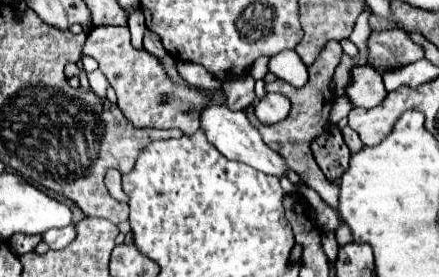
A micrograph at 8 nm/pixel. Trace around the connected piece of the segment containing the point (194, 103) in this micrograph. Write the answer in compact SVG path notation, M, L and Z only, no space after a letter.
M107 25L107 27L93 27L89 31L89 35L87 35L83 53L91 55L99 63L99 69L105 73L105 77L109 79L111 87L117 93L117 103L119 103L121 111L125 113L125 117L135 127L157 127L157 129L173 129L175 127L175 129L181 129L185 135L193 135L199 129L199 109L203 109L203 105L211 103L213 91L199 89L199 87L193 87L193 85L173 83L171 77L167 75L163 63L155 55L151 55L145 49L135 49L131 45L129 27L117 27L117 39L113 39L109 29L113 29L113 27L111 25Z

